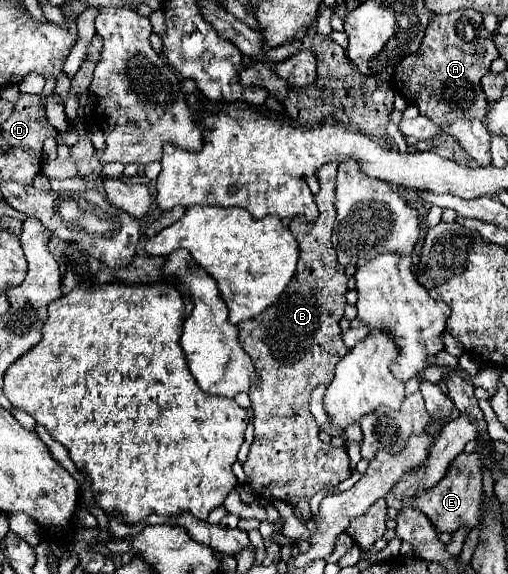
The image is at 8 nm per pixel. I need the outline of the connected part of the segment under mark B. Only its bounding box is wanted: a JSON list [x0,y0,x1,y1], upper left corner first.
[237,162,351,504]

